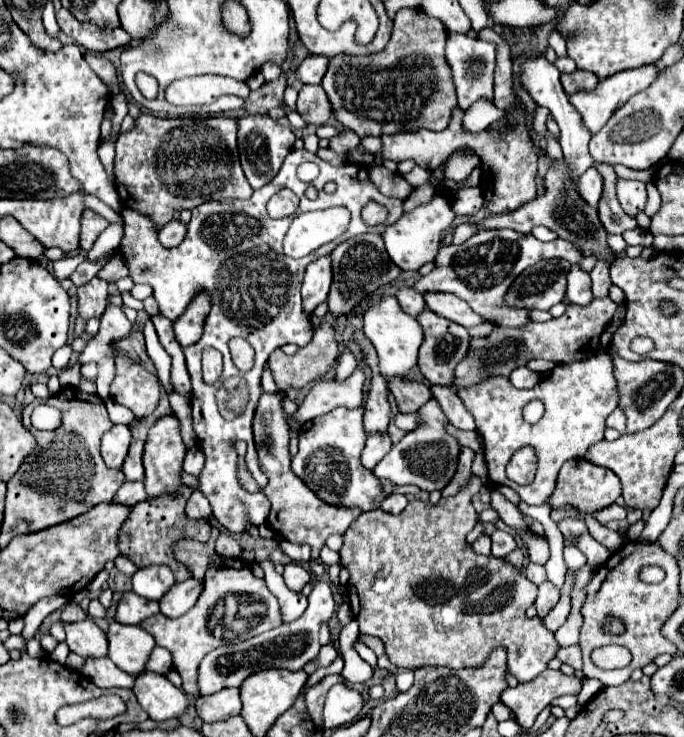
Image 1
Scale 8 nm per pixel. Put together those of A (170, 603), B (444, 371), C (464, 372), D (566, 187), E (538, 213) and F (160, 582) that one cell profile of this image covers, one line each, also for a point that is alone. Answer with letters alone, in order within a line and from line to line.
A
B
C
D E
F

